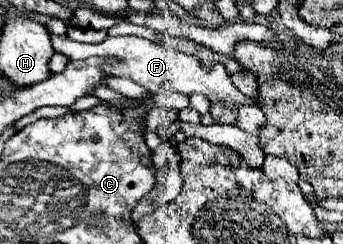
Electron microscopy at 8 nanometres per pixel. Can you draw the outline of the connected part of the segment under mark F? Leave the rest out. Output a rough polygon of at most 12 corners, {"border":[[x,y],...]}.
{"border":[[53,36],[69,60],[115,58],[107,74],[153,94],[201,92],[227,108],[259,104],[239,94],[223,64],[137,36],[81,44]]}

